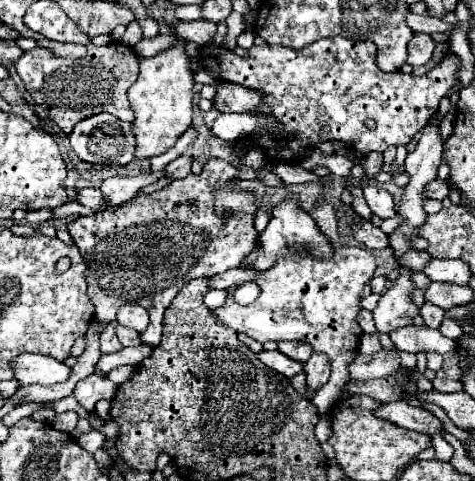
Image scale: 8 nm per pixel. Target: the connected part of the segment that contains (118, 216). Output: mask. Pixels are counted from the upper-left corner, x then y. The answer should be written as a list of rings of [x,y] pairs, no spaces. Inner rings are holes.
[[[210,158],[200,174],[190,174],[152,194],[138,194],[132,200],[92,216],[78,216],[68,224],[68,232],[86,262],[88,296],[96,306],[96,322],[102,328],[116,318],[122,304],[140,304],[150,310],[150,326],[146,328],[146,344],[158,346],[162,336],[162,316],[176,294],[194,278],[222,274],[240,266],[244,256],[256,250],[258,232],[254,228],[256,196],[236,184],[238,168],[226,160]]]

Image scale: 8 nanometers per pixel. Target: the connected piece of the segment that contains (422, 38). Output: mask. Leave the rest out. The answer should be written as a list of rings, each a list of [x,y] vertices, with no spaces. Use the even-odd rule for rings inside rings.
[[[416,34],[416,36],[410,40],[410,48],[408,48],[408,64],[413,67],[428,64],[430,58],[432,58],[434,46],[436,46],[436,42],[432,40],[432,36]]]

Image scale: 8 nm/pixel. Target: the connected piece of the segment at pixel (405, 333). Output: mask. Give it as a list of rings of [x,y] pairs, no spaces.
[[[410,326],[410,328],[394,328],[390,338],[398,350],[404,352],[437,352],[444,355],[456,350],[456,342],[444,337],[438,329],[426,326]]]

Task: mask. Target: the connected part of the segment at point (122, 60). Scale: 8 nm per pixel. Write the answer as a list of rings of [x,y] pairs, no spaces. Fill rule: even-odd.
[[[110,42],[106,46],[88,44],[88,54],[80,60],[60,58],[48,48],[34,48],[22,54],[22,60],[16,60],[14,66],[34,102],[42,106],[66,134],[86,116],[100,112],[128,122],[134,120],[126,92],[138,78],[138,56],[122,42]]]

